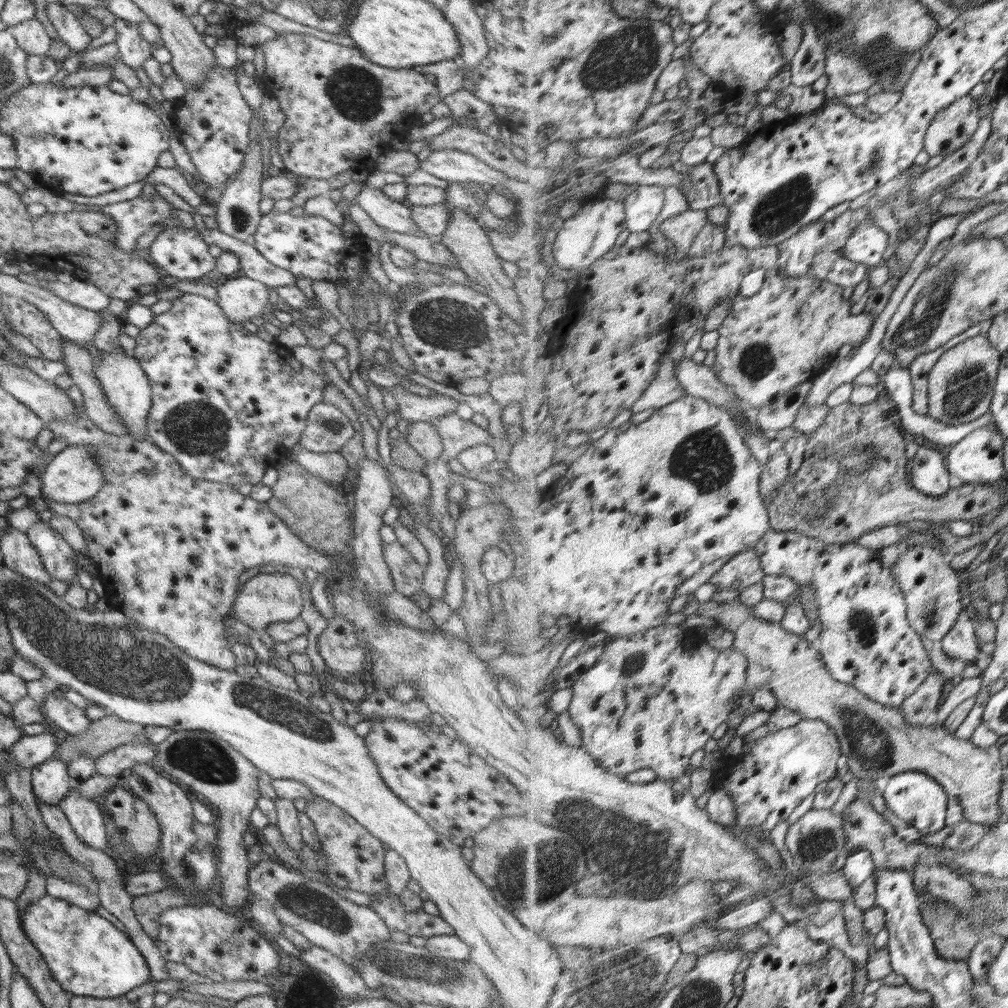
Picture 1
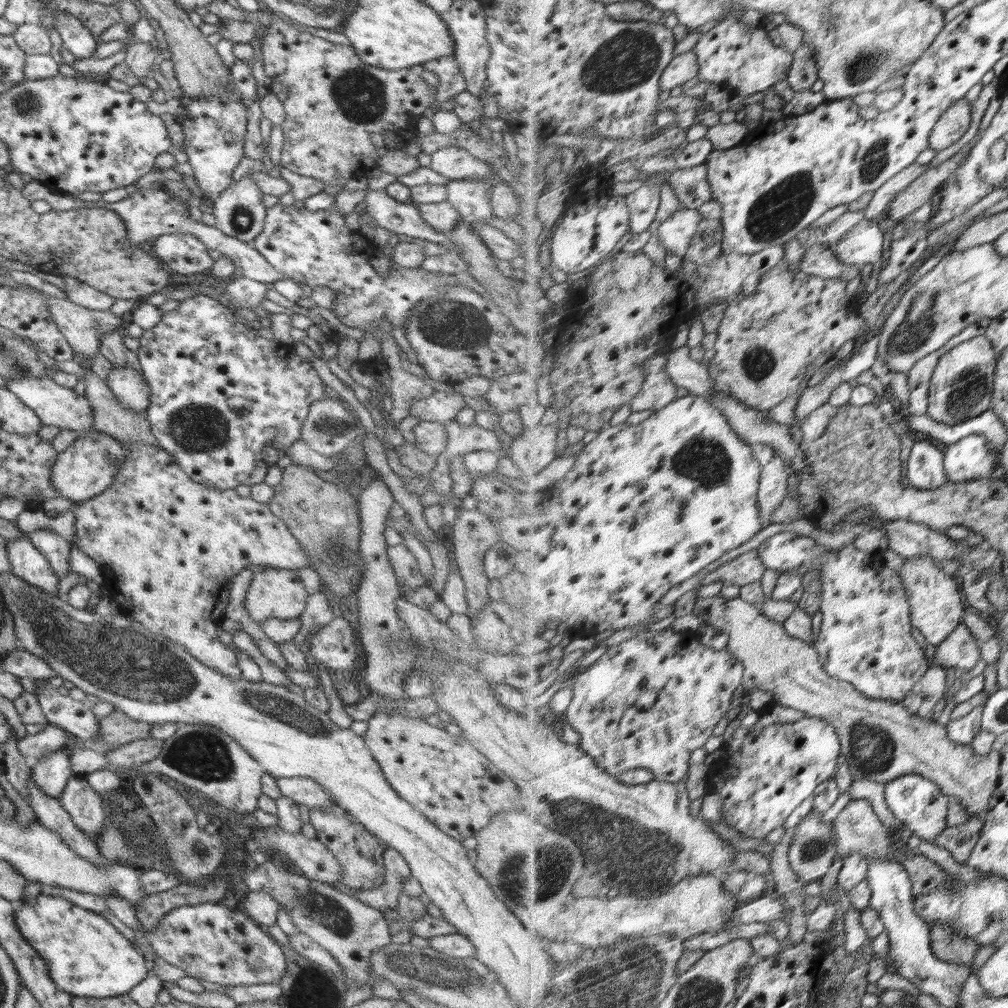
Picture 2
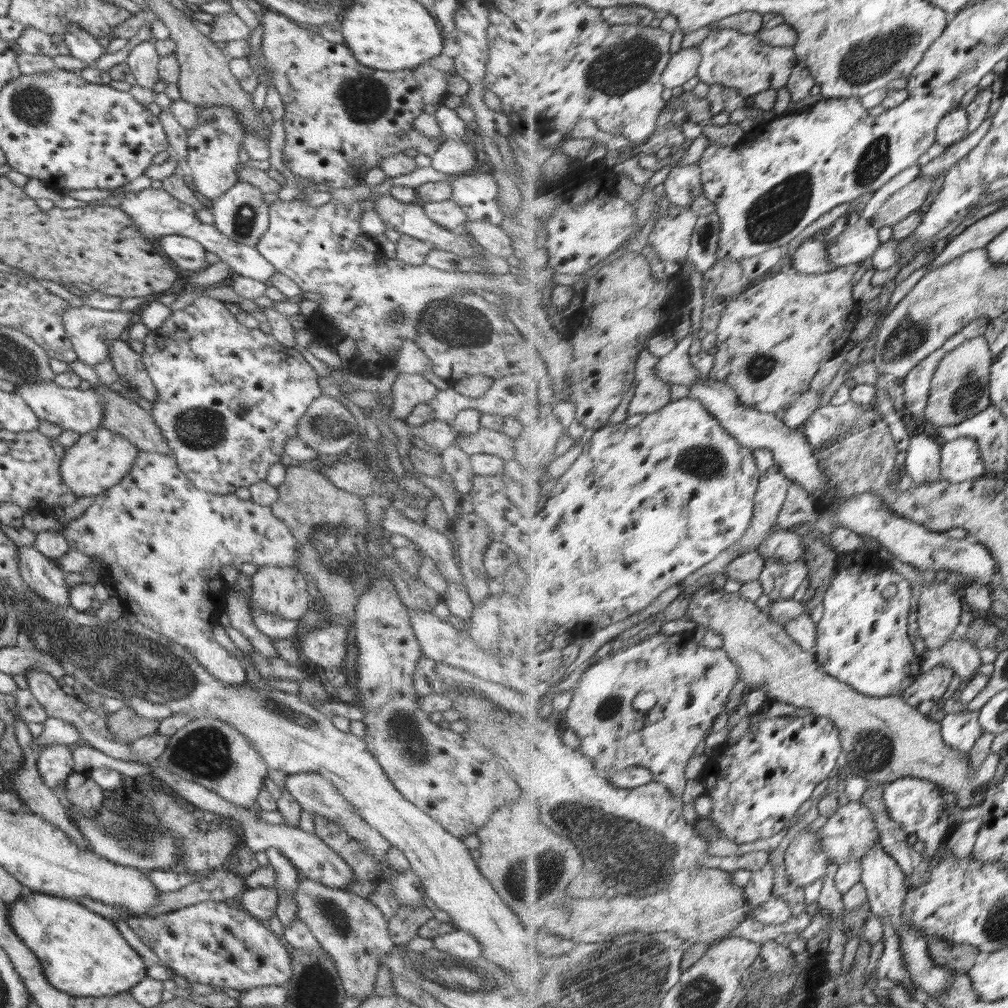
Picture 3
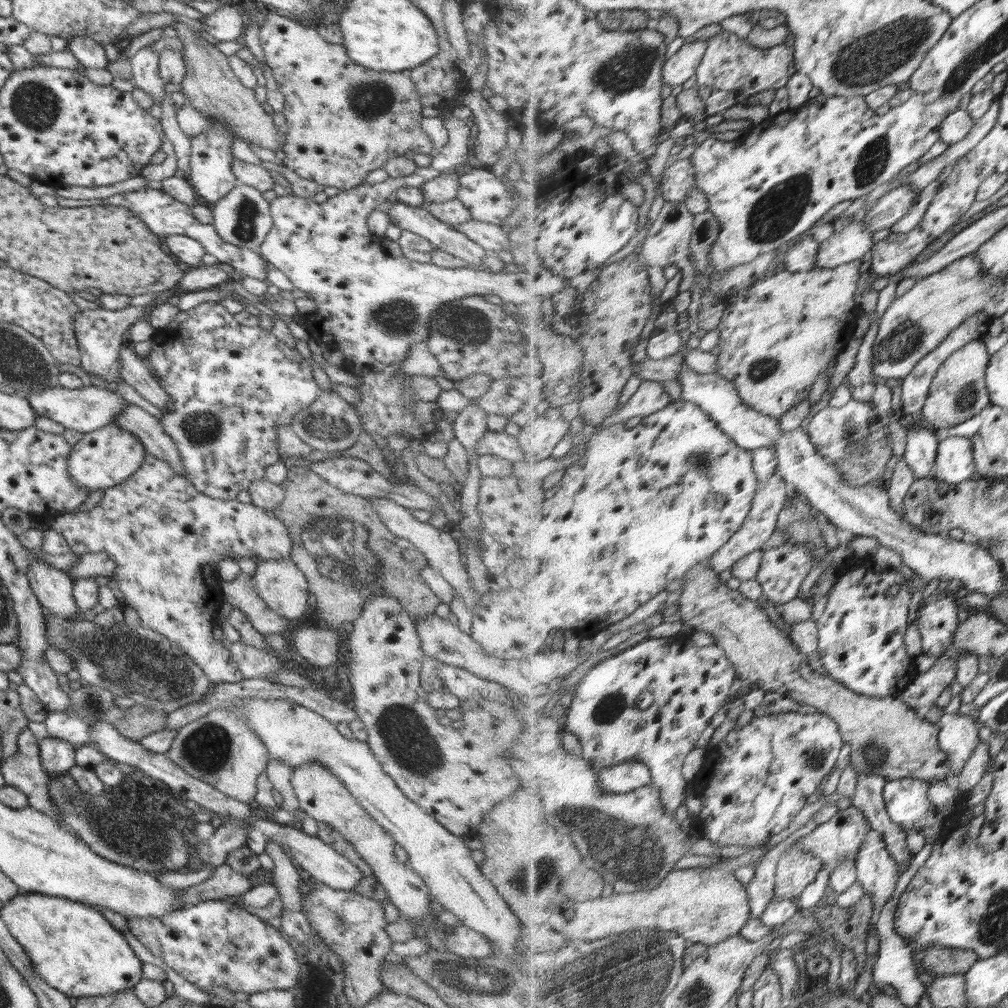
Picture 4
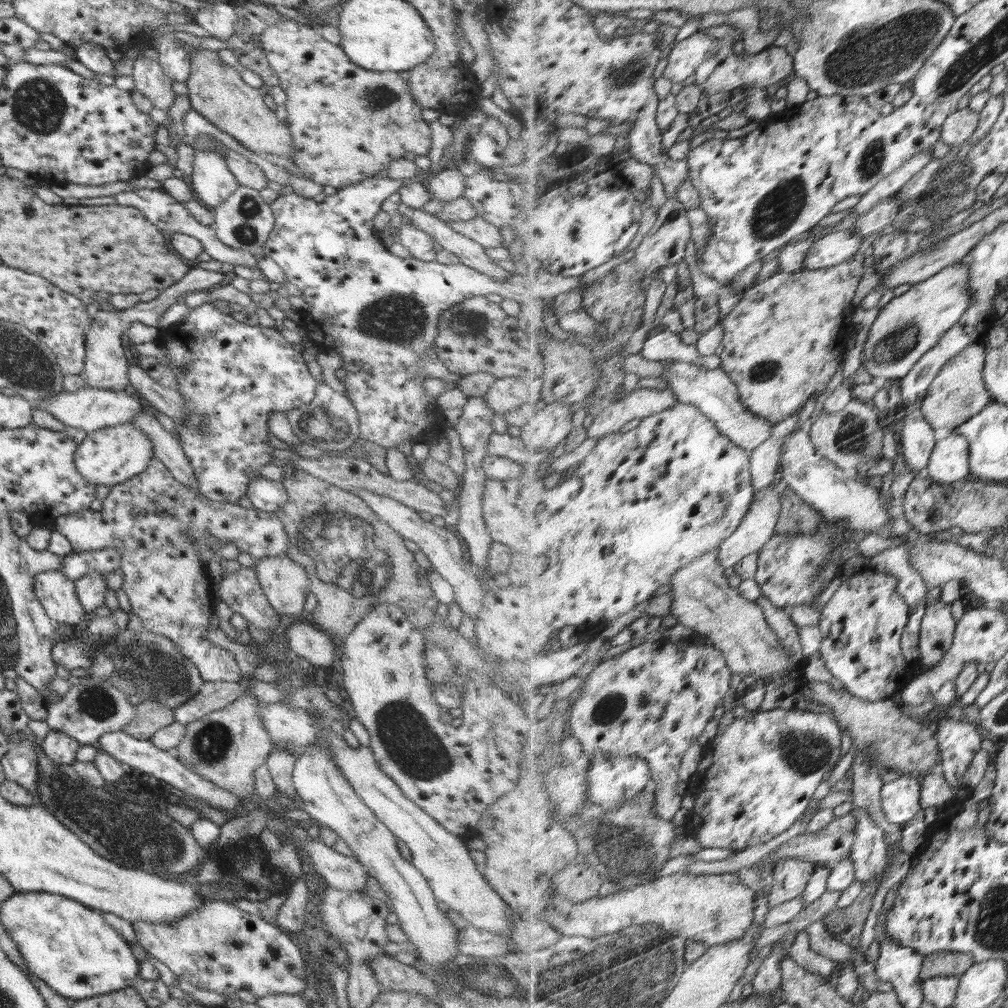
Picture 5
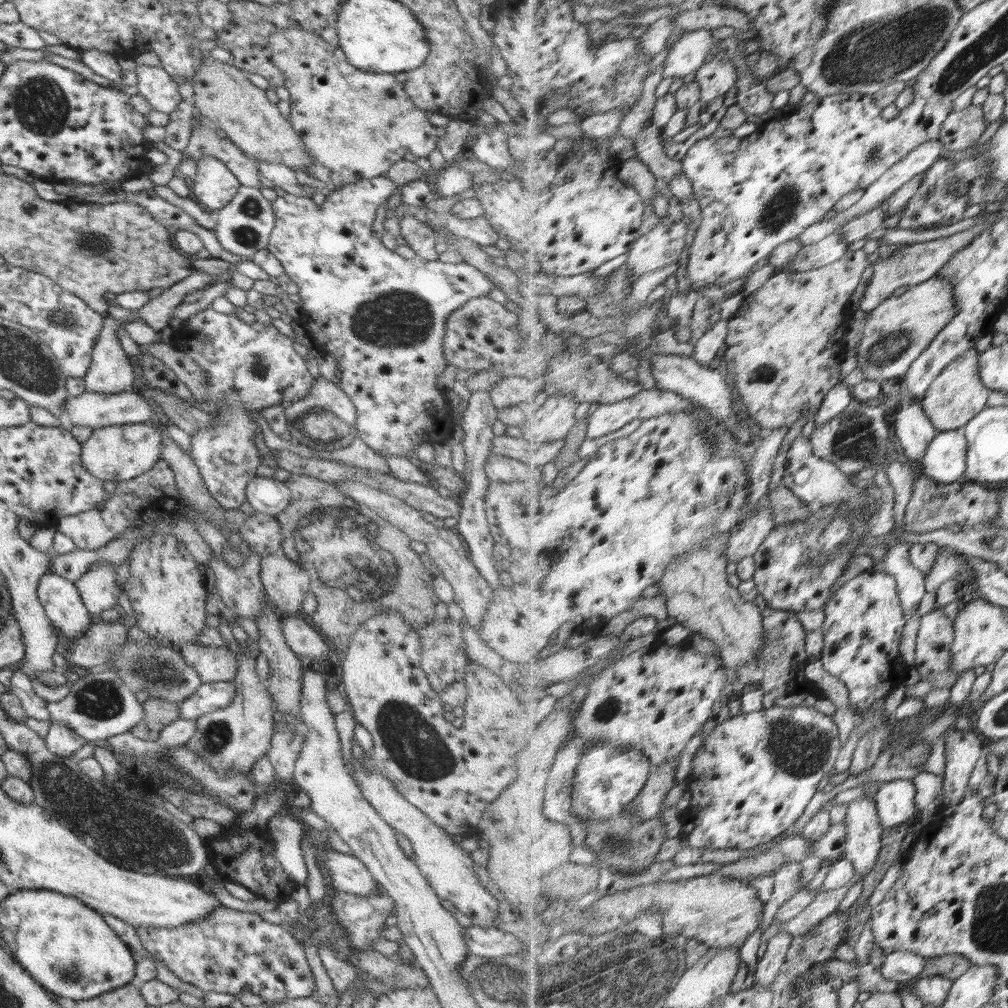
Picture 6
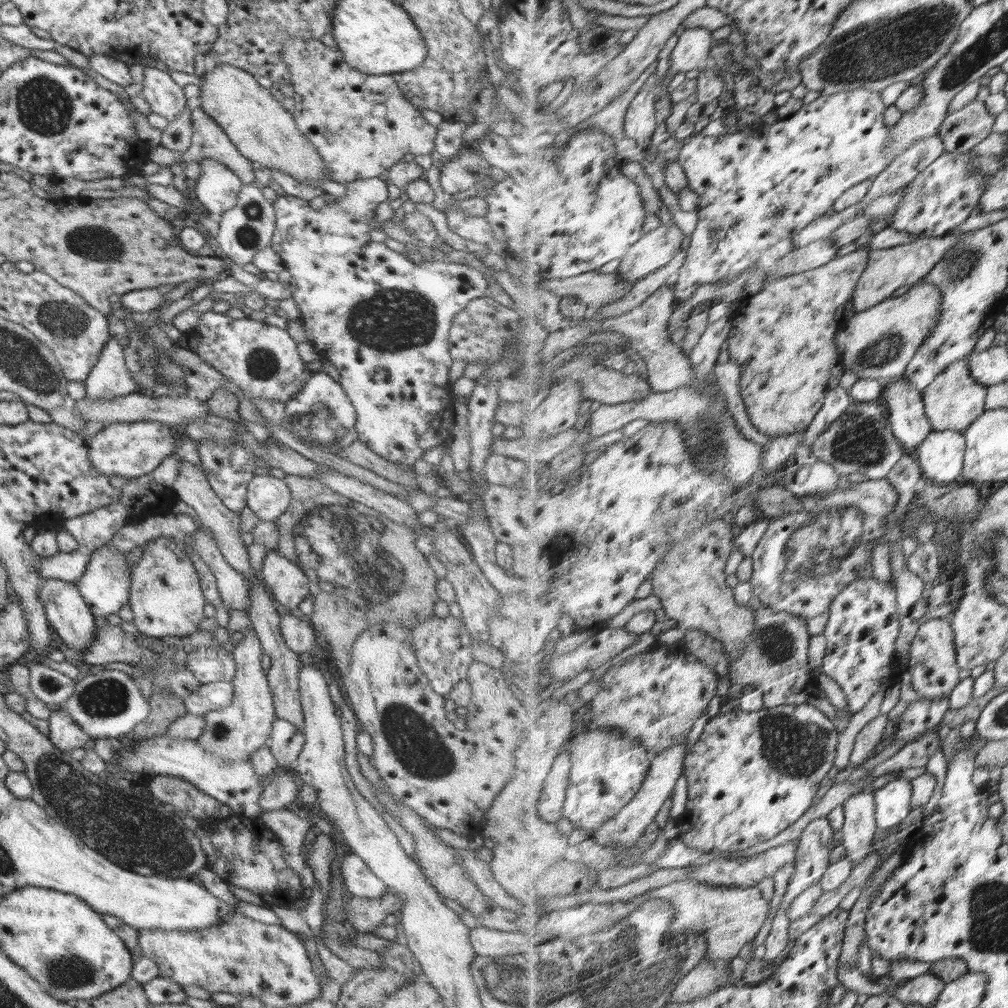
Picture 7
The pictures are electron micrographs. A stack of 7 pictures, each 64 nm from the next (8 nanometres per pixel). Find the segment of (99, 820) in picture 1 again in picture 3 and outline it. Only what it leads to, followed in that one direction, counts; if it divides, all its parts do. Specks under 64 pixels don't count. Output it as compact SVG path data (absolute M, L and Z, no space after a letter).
M72 770L68 774L65 792L61 796L71 812L74 812L74 814L84 814L88 818L94 818L102 810L102 803L104 802L103 794L104 792L91 780L86 772L74 772Z

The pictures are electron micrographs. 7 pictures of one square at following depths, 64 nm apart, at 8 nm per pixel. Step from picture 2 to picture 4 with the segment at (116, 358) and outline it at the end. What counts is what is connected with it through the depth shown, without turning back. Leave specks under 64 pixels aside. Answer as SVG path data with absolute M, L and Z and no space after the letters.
M122 342L120 345L120 355L118 355L118 366L120 366L118 367L118 372L120 372L120 378L122 378L122 381L125 384L132 386L144 400L148 400L150 404L153 404L156 408L160 408L164 412L166 411L168 401L170 401L170 396L168 396L168 392L158 384L155 377L152 377L152 374L148 371L148 368L142 359L143 357L137 355L129 344Z

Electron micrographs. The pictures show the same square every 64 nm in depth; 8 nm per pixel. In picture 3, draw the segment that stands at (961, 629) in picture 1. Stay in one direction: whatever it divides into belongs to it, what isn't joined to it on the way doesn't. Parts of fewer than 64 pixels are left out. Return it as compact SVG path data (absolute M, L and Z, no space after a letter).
M964 636L954 638L948 641L944 648L928 650L923 655L923 669L926 674L938 666L945 665L955 670L957 679L968 679L983 665L981 649L972 641L964 639Z

